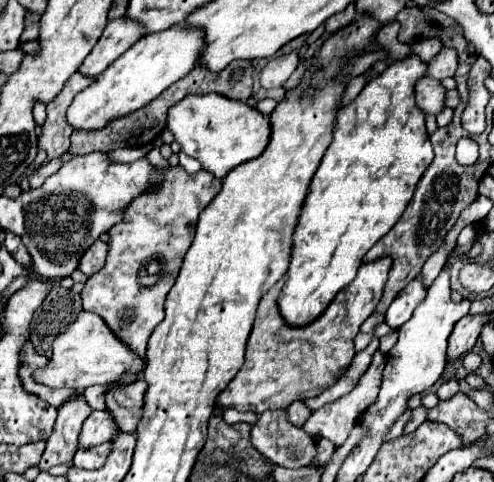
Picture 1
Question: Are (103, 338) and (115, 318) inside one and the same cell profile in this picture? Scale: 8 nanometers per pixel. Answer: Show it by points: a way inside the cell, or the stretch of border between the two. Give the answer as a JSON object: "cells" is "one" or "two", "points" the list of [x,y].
{"cells":"two","points":[[88,311],[100,316],[108,325],[108,328],[111,328],[111,331],[130,348]]}

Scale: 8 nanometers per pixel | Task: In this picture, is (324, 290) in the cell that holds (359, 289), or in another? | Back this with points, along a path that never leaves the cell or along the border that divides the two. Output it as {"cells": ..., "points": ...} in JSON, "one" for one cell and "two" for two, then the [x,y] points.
{"cells":"two","points":[[307,326],[311,321],[317,320],[332,303],[332,300],[335,300],[335,297],[348,284],[352,283],[363,263]]}

